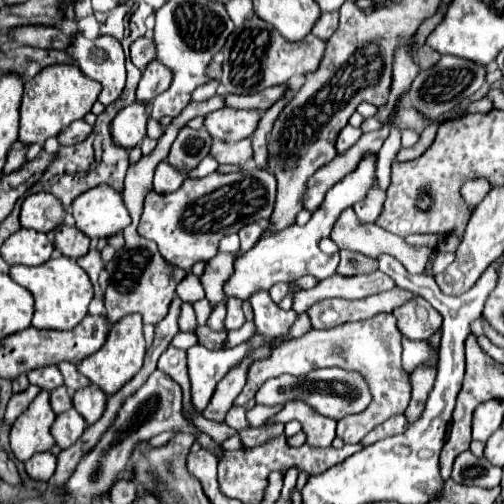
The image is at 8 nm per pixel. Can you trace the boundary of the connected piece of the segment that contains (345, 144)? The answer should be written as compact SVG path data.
M344 126L342 128L342 132L338 134L338 142L336 142L336 152L338 154L342 154L342 152L346 152L346 150L350 150L358 140L360 140L360 136L362 136L362 130L360 128L354 128L354 126Z

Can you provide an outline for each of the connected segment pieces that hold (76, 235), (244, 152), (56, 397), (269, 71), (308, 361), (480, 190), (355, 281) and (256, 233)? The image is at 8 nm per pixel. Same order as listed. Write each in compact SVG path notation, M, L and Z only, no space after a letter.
M60 224L58 228L54 228L54 246L62 256L68 258L80 258L88 252L90 248L90 238L84 236L78 228L74 226L66 226Z
M250 138L240 140L236 144L226 144L220 140L212 142L210 148L210 156L218 162L218 164L236 164L236 166L244 166L244 162L248 158L252 158L252 146L250 146Z
M60 386L60 388L52 390L50 402L52 402L52 410L54 410L56 414L62 414L62 412L66 412L66 410L70 410L70 408L74 406L74 404L72 404L72 396L68 394L66 386Z
M256 14L244 22L242 28L236 28L224 48L224 62L222 62L222 78L220 84L226 88L228 94L254 94L262 92L270 86L286 84L296 74L308 74L318 68L322 54L324 54L326 42L316 38L314 34L308 34L300 42L288 42L284 40L270 24L266 24Z
M380 314L368 320L360 320L360 322L346 322L346 324L328 328L328 330L312 328L310 332L306 332L306 336L298 340L286 340L286 344L278 344L278 348L272 346L272 352L268 358L254 360L248 370L246 386L234 402L244 406L268 378L276 378L282 374L304 376L314 368L328 368L328 366L336 366L336 368L350 370L350 372L356 370L364 376L372 392L372 402L362 414L358 412L358 414L351 414L338 420L336 436L342 438L344 444L358 444L374 426L386 422L390 416L404 414L404 410L408 408L412 386L410 386L408 372L402 368L402 342L400 340L402 340L402 334L398 332L396 318L392 314Z
M470 180L470 182L466 182L464 186L462 186L462 196L464 196L464 200L472 206L472 208L476 208L480 202L482 202L482 196L486 196L486 192L490 190L490 184L486 182L486 180Z
M372 272L368 276L330 276L326 280L320 280L314 288L310 290L300 290L294 296L292 308L302 314L306 312L314 302L324 300L324 298L366 298L384 290L394 288L394 280L386 276L384 272Z
M248 224L246 228L242 228L238 234L240 234L240 252L248 252L256 240L262 236L264 228L260 224Z

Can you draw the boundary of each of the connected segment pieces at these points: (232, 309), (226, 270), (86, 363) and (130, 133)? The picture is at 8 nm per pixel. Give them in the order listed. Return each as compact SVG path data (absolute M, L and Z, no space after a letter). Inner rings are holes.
M230 298L228 304L226 304L226 308L228 308L226 328L228 328L228 330L236 330L236 328L240 328L240 326L246 322L244 312L242 312L242 300L238 300L238 298Z
M220 252L206 264L206 272L200 280L212 308L224 300L224 282L230 278L230 272L234 272L234 254Z
M130 314L110 326L104 346L96 354L82 360L78 364L78 372L84 374L88 380L92 380L96 386L100 386L108 396L112 396L128 380L132 380L132 376L142 368L144 354L146 354L146 342L144 342L144 334L142 334L142 316Z
M130 104L124 110L116 114L116 118L110 124L110 134L114 144L120 148L134 148L142 142L146 136L146 114L144 114L144 104Z

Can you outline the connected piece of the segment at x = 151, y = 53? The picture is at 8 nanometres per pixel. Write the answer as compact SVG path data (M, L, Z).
M138 38L130 48L130 58L136 68L144 70L156 58L156 46L150 38Z

